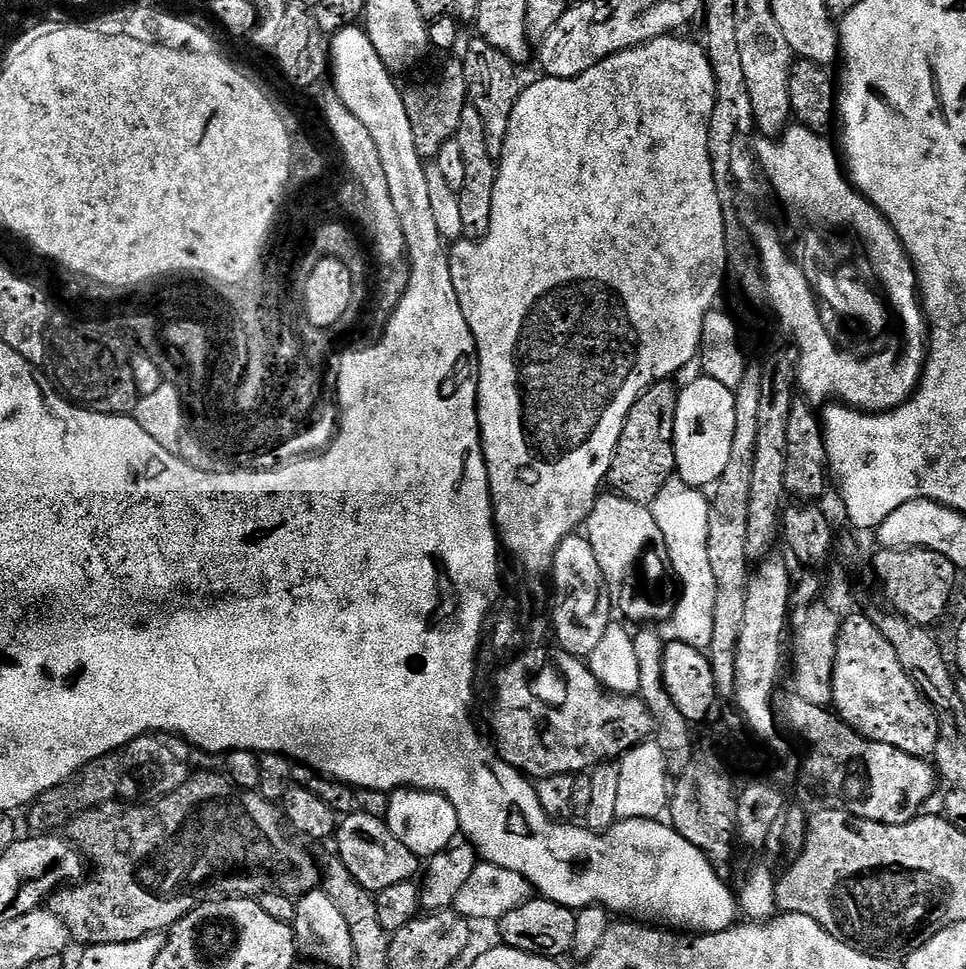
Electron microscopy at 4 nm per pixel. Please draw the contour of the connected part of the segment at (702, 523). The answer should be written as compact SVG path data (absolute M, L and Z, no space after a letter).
M673 476L668 480L666 486L658 494L658 498L650 506L651 512L656 518L656 523L664 535L665 546L669 559L669 567L675 572L680 582L680 602L676 602L673 607L673 616L671 625L674 626L673 637L680 641L686 641L688 645L695 648L706 650L713 641L714 634L714 609L715 599L717 598L717 583L714 580L714 574L711 573L709 556L709 499L701 490L690 487L688 483Z

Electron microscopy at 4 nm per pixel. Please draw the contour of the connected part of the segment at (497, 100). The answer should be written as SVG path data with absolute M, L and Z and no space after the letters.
M473 38L462 57L464 77L468 83L468 98L470 106L478 110L482 123L486 126L488 147L499 150L504 146L504 139L510 130L510 114L514 114L514 106L522 91L517 65L513 64L502 50L490 46L490 42Z

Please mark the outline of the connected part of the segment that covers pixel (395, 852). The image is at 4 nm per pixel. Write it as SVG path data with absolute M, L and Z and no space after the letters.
M357 810L349 812L339 821L334 837L335 855L346 862L346 870L352 877L373 894L386 890L389 886L398 886L398 882L412 880L421 871L421 857L416 856L388 829L387 819L375 816L372 812Z

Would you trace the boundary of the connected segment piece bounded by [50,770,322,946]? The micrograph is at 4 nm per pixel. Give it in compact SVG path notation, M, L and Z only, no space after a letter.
M220 770L193 771L187 782L180 789L174 790L169 796L162 797L155 803L129 803L114 799L104 805L98 805L97 808L90 809L88 812L72 818L67 825L66 836L67 839L75 844L76 849L80 851L80 855L84 857L85 861L91 867L92 864L96 867L96 876L90 877L91 875L89 875L83 882L77 883L75 886L65 886L53 892L50 897L50 911L66 925L69 937L75 943L77 940L80 946L134 942L138 938L146 938L155 932L163 933L186 914L190 914L190 910L194 910L199 904L203 904L205 900L219 897L221 894L233 892L237 896L258 898L264 892L281 892L287 896L299 898L305 892L317 891L318 885L322 880L321 865L319 863L315 864L312 861L311 854L303 852L295 844L297 841L293 839L289 829L286 827L286 821L281 809L262 796L259 791L238 787L229 776L224 775L223 771Z

